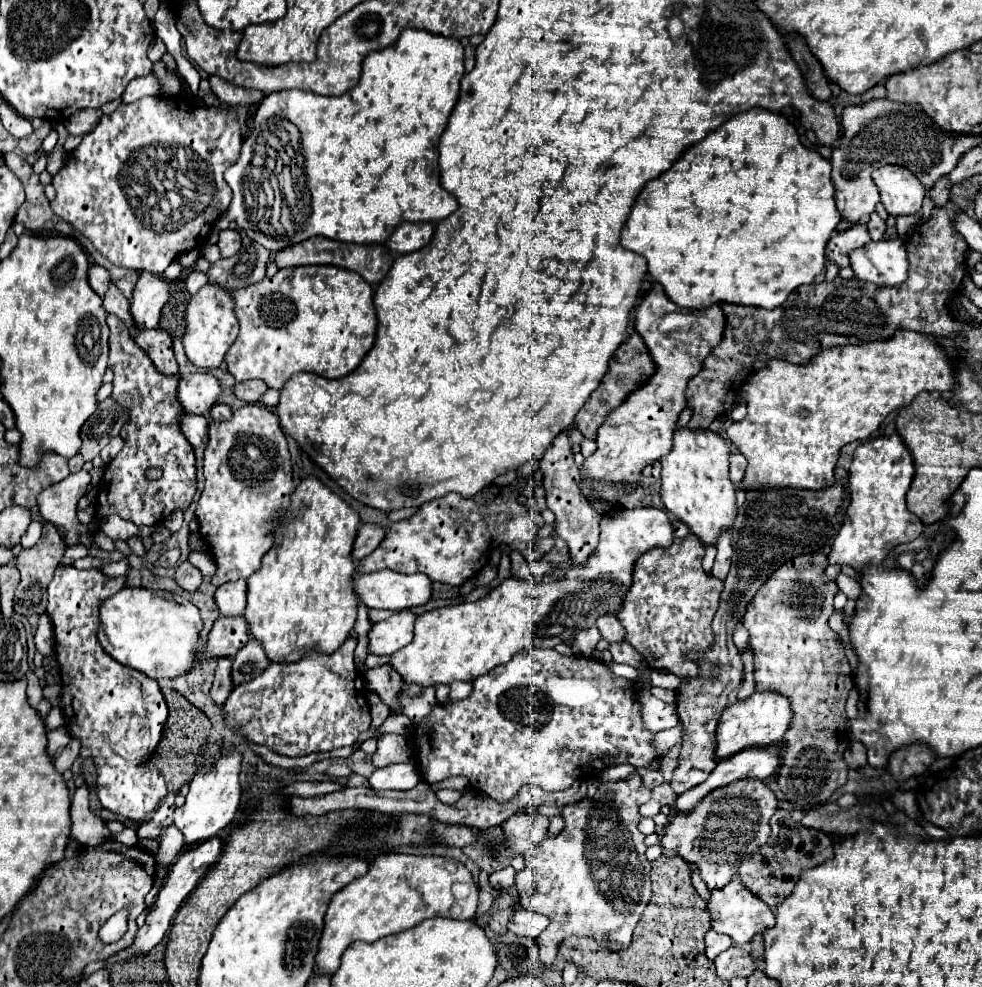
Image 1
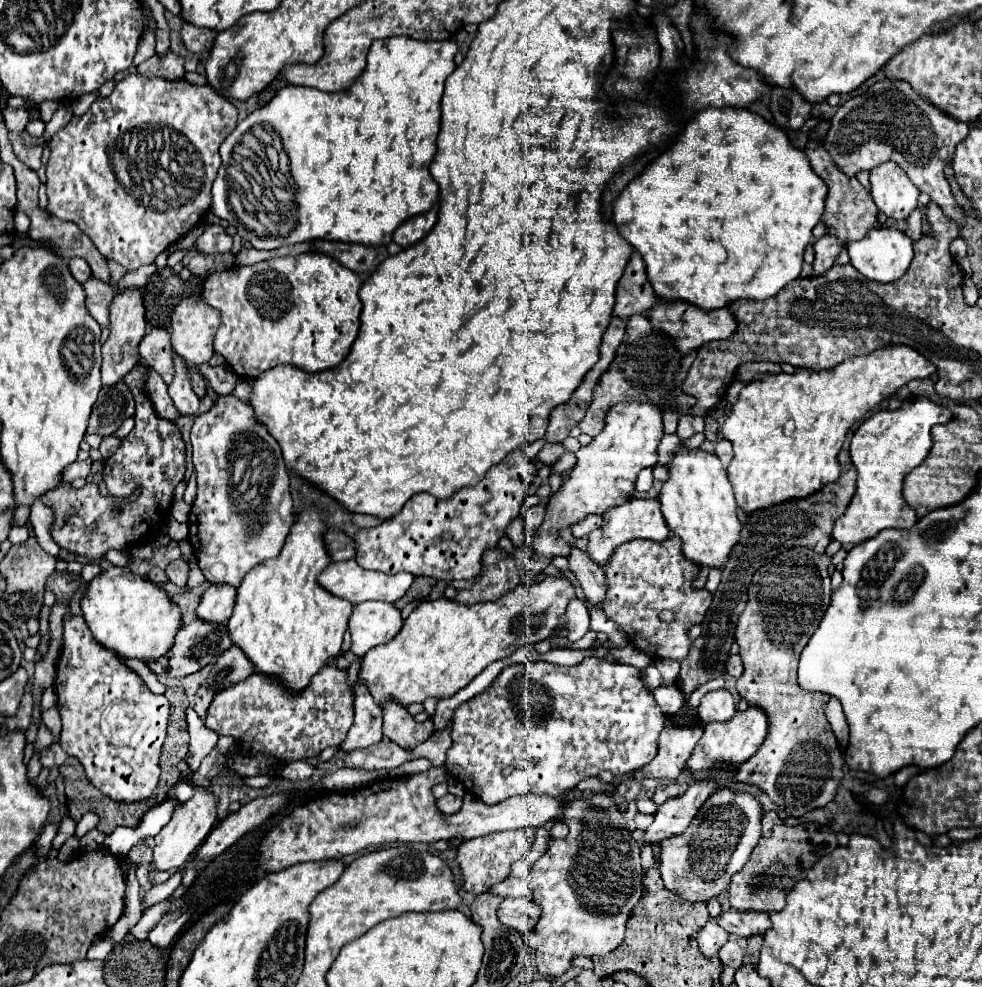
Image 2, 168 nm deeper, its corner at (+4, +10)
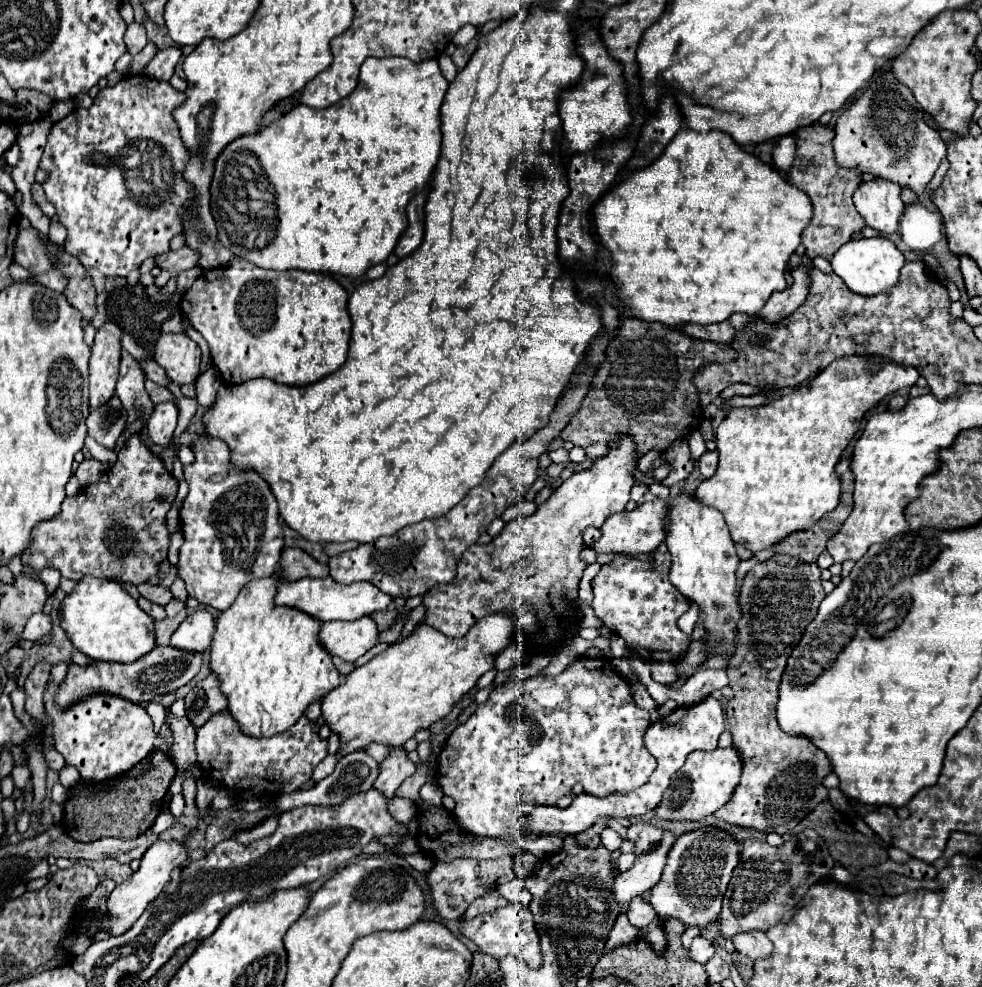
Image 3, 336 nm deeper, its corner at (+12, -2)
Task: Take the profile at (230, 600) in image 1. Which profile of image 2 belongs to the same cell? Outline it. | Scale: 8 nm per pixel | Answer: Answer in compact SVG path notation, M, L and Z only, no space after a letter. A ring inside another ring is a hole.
M210 584L210 588L202 594L202 602L196 608L196 616L208 622L226 624L232 616L236 600L236 588L228 584Z

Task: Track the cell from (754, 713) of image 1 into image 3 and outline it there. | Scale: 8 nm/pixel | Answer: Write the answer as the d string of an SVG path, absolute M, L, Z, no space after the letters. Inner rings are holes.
M716 748L712 752L692 752L684 768L672 776L672 784L666 788L660 804L654 808L654 818L672 822L698 822L718 808L722 808L740 780L740 758L734 748Z

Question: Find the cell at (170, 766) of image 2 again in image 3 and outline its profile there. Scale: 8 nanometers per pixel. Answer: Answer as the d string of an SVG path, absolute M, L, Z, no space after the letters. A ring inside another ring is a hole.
M152 752L146 760L138 762L134 768L112 780L108 790L100 792L94 798L80 796L76 790L72 790L72 796L64 804L62 826L66 834L78 842L94 842L106 836L132 840L152 828L154 820L162 810L168 784L172 782L174 776L176 768L172 760L162 752Z

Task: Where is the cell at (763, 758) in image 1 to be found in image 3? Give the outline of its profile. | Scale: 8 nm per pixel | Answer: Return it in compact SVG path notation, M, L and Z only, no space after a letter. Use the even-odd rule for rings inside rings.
M664 832L662 844L658 844L648 854L638 856L628 872L616 876L612 892L616 896L616 904L620 906L620 914L626 914L630 910L630 902L636 896L642 896L656 886L656 882L662 876L662 868L666 864L668 848L672 848L674 840L676 838L670 832Z

